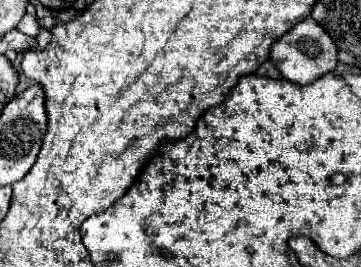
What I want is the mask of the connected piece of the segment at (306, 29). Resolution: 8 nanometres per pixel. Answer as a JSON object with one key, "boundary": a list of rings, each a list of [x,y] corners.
{"boundary":[[[308,17],[296,23],[288,33],[284,33],[280,39],[274,41],[270,49],[270,61],[276,65],[276,69],[282,73],[284,79],[298,85],[308,85],[318,77],[322,77],[324,73],[334,71],[338,57],[336,57],[336,45],[330,39],[330,35],[312,17]]]}

